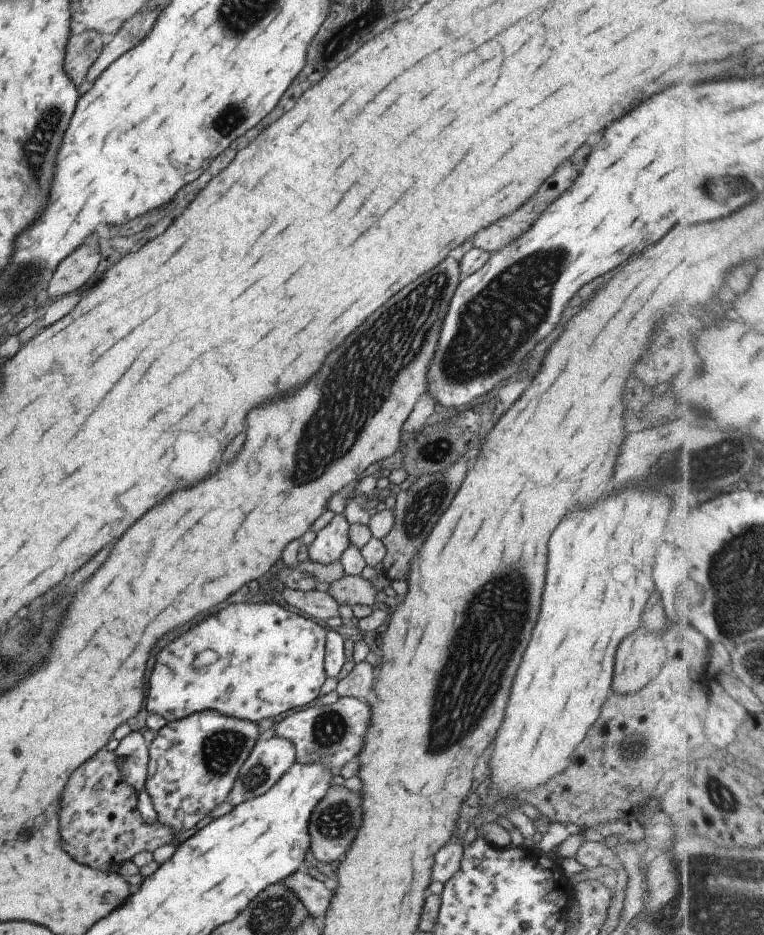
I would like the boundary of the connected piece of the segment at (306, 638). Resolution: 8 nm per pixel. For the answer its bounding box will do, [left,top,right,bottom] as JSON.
[148,602,327,724]

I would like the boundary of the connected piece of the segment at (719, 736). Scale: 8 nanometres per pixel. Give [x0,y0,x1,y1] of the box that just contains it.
[705,681,748,748]

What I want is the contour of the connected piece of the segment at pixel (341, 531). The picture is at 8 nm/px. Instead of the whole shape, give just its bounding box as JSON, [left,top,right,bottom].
[307,514,350,565]

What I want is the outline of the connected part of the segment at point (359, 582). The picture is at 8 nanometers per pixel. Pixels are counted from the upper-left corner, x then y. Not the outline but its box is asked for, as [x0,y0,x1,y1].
[327,575,378,608]

